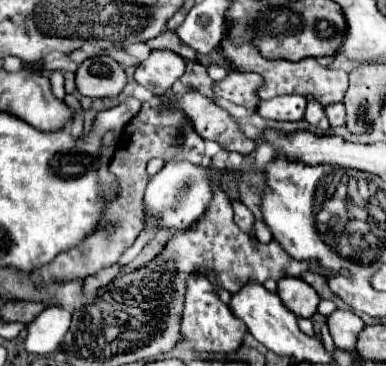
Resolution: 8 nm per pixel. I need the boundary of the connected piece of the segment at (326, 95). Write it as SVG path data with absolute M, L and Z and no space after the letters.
M226 37L222 39L222 49L226 53L226 57L230 57L236 67L240 71L254 71L254 73L260 73L264 77L264 87L258 91L260 99L272 99L272 97L278 97L278 95L290 95L290 93L298 93L298 95L314 95L314 99L318 99L322 105L332 105L332 103L342 103L342 97L348 89L348 73L344 71L336 71L336 69L326 69L326 67L320 67L316 59L312 57L306 57L298 63L292 63L292 61L284 61L284 59L278 59L278 61L268 61L264 57L260 57L258 49L252 47L252 45L242 45L242 47L234 47Z

